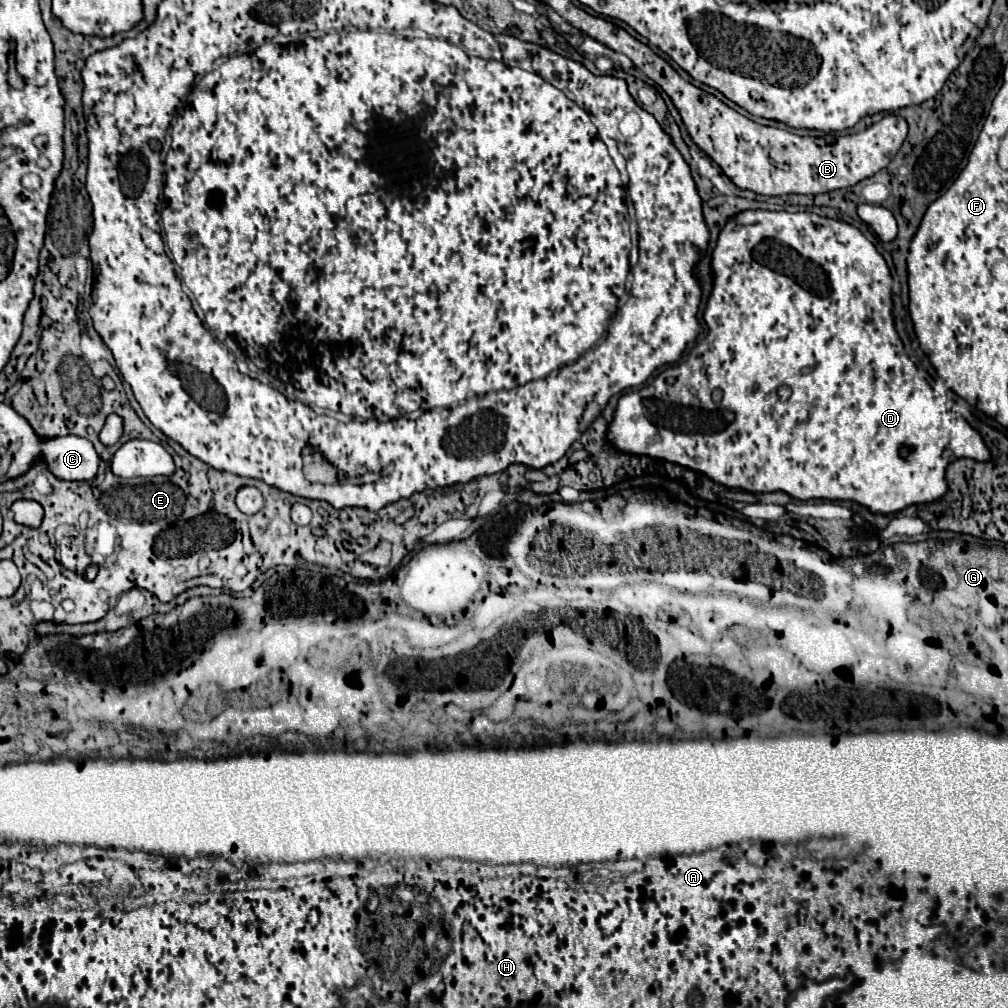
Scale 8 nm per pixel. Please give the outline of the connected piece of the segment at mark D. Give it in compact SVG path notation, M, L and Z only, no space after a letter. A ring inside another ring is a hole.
M747 210L731 218L721 230L717 248L713 250L711 266L715 272L715 286L713 286L713 292L707 300L707 308L703 314L709 326L709 334L691 350L691 354L687 356L683 364L663 370L649 386L623 394L615 410L615 418L607 432L607 438L621 452L639 454L639 456L647 454L653 458L677 462L691 470L703 472L711 480L723 486L729 486L729 488L741 488L747 492L781 490L797 500L811 500L811 498L825 498L825 500L837 500L837 502L847 500L847 502L857 502L877 514L893 514L911 504L939 500L947 492L945 468L951 456L973 458L979 462L985 462L991 458L979 432L973 430L961 414L957 414L957 404L960 404L961 400L952 399L947 395L944 395L943 400L943 396L935 394L929 382L917 374L915 364L905 354L903 342L899 340L895 326L893 326L889 268L883 256L877 252L877 248L855 226L839 222L839 220L823 218L813 212L789 214L789 212L769 212L769 210ZM717 388L723 392L719 402L713 400L713 392ZM901 446L911 448L905 458L899 454Z

